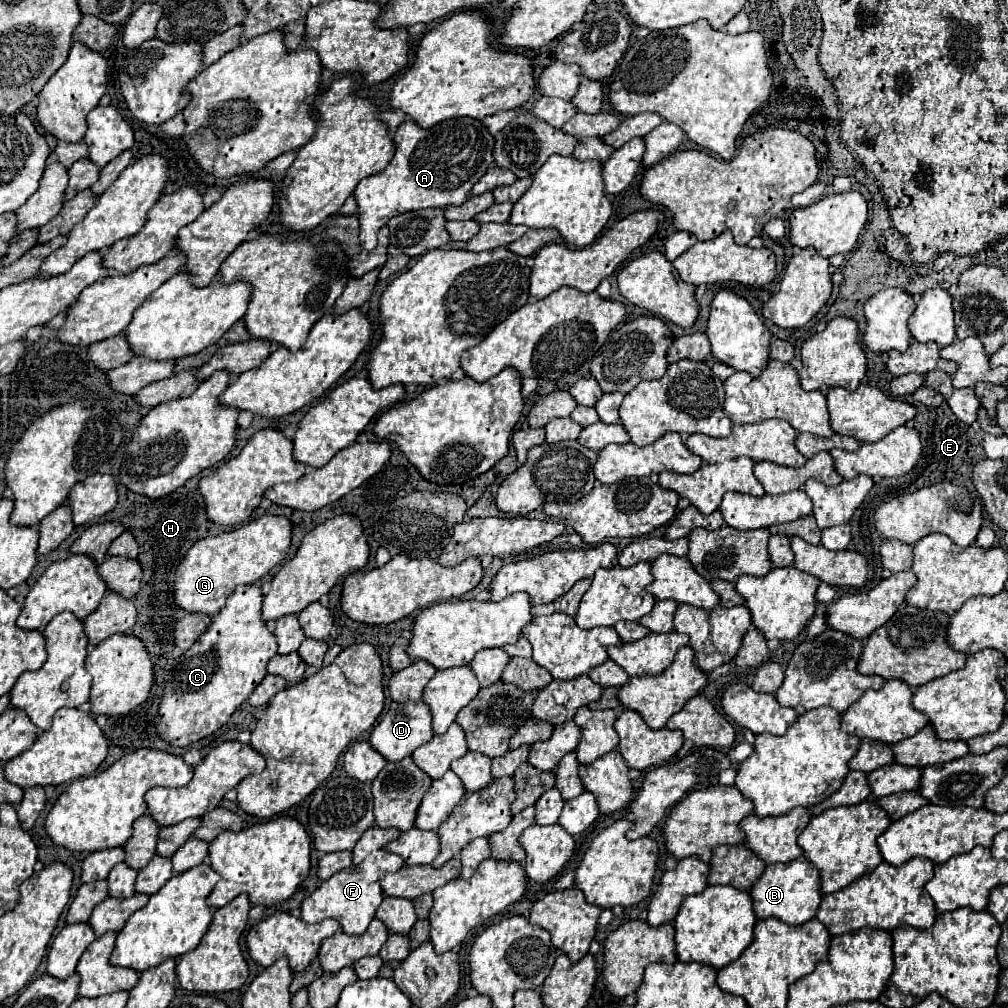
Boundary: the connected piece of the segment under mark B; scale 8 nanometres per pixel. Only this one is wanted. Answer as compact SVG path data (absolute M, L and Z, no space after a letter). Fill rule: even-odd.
M797 858L787 864L769 864L749 892L753 898L753 912L759 920L779 918L789 926L803 924L817 912L817 906L821 902L819 884L821 880L817 870L811 866L811 862L805 862L805 858Z

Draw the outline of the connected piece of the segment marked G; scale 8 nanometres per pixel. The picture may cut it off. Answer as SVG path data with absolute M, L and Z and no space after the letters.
M261 516L237 530L223 532L213 538L203 538L193 544L185 558L181 560L175 582L173 600L185 612L203 612L213 616L225 604L227 594L231 594L241 584L253 584L273 566L277 566L291 544L291 522L283 516Z

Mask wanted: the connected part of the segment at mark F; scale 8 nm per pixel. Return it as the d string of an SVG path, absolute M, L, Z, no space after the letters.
M387 850L371 852L361 864L333 874L313 894L309 894L301 904L301 920L307 924L317 924L325 918L335 918L345 934L363 934L369 922L375 918L375 910L383 902L379 878L385 872L397 872L399 868L403 868L403 862L401 858L397 858L397 854L391 854Z

